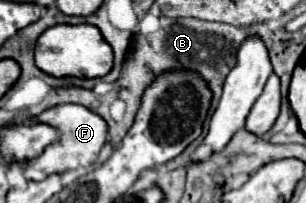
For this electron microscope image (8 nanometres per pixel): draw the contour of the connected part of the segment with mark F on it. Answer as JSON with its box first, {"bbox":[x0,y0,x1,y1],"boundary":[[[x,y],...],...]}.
{"bbox":[25,105,107,181],"boundary":[[[57,105],[43,111],[39,117],[35,117],[35,121],[51,121],[51,125],[59,129],[59,145],[49,145],[43,157],[37,157],[35,161],[31,161],[31,165],[27,165],[25,177],[31,181],[43,181],[53,173],[63,175],[65,171],[77,167],[89,167],[97,161],[99,151],[107,143],[107,121],[83,105]]]}

